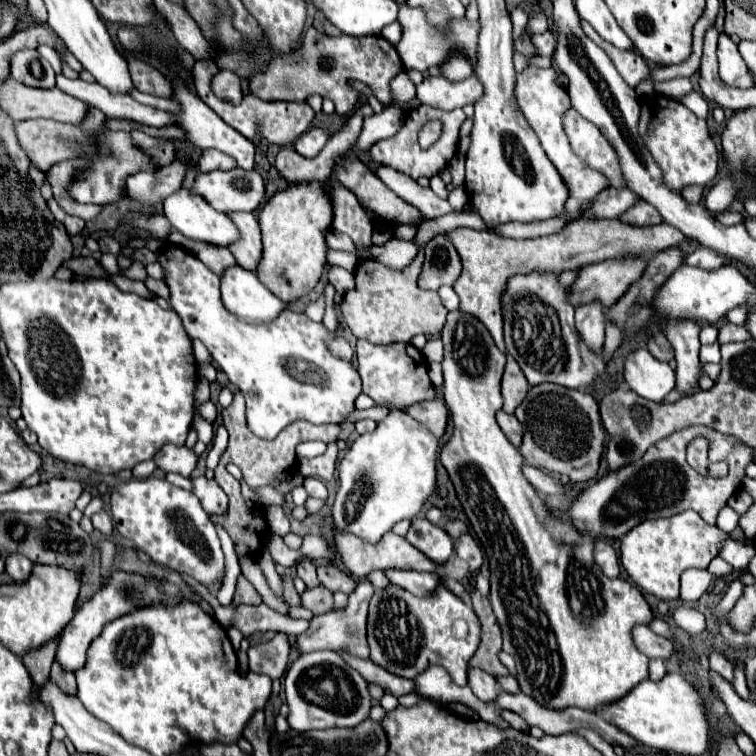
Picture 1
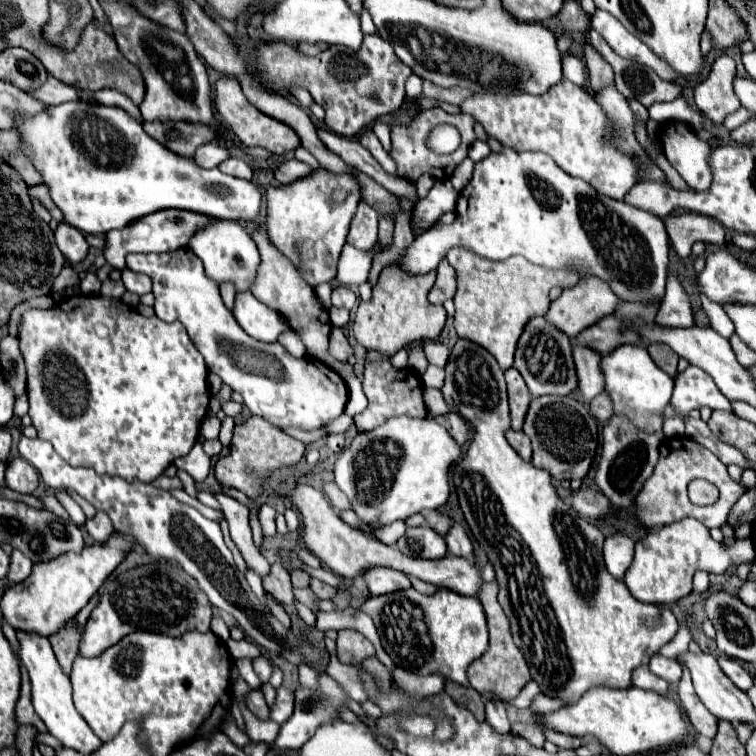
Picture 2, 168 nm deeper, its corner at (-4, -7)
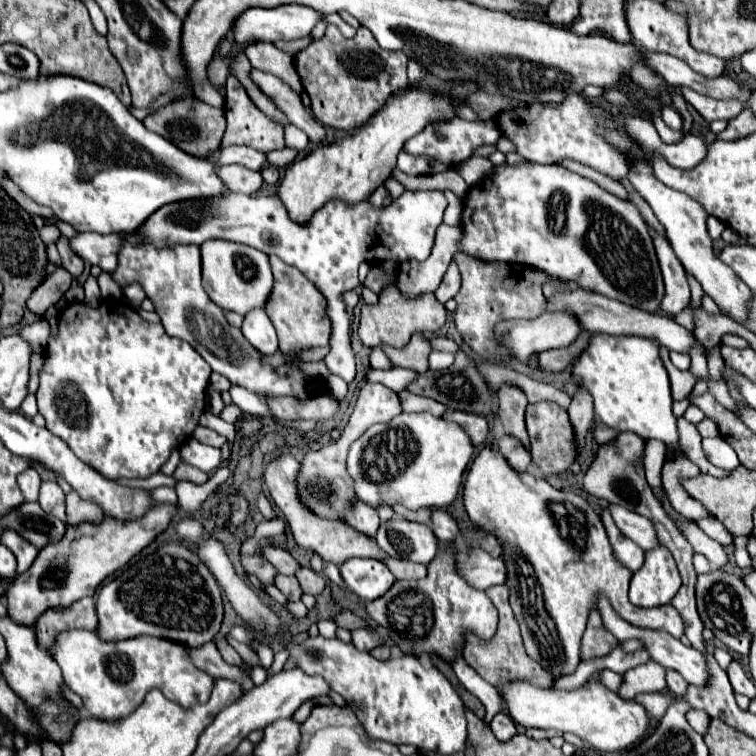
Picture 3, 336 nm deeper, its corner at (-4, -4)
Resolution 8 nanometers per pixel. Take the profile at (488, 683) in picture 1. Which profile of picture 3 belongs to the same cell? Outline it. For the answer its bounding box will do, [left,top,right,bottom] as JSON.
[491,711,517,741]

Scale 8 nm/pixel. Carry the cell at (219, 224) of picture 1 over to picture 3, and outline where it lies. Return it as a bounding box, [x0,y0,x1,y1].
[201,239,273,315]

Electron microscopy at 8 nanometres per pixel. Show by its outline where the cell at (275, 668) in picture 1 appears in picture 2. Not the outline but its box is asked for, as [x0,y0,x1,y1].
[253,656,271,682]

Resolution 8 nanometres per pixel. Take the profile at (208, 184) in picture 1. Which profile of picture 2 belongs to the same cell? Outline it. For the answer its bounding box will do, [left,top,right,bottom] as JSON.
[15,100,261,234]

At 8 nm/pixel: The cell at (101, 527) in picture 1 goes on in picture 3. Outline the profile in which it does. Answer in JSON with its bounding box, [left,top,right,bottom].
[67,491,103,525]

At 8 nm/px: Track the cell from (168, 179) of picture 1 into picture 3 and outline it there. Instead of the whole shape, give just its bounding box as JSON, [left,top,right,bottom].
[209,145,265,171]

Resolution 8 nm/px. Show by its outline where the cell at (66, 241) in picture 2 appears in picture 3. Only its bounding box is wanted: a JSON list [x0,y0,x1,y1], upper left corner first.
[57,235,83,277]

